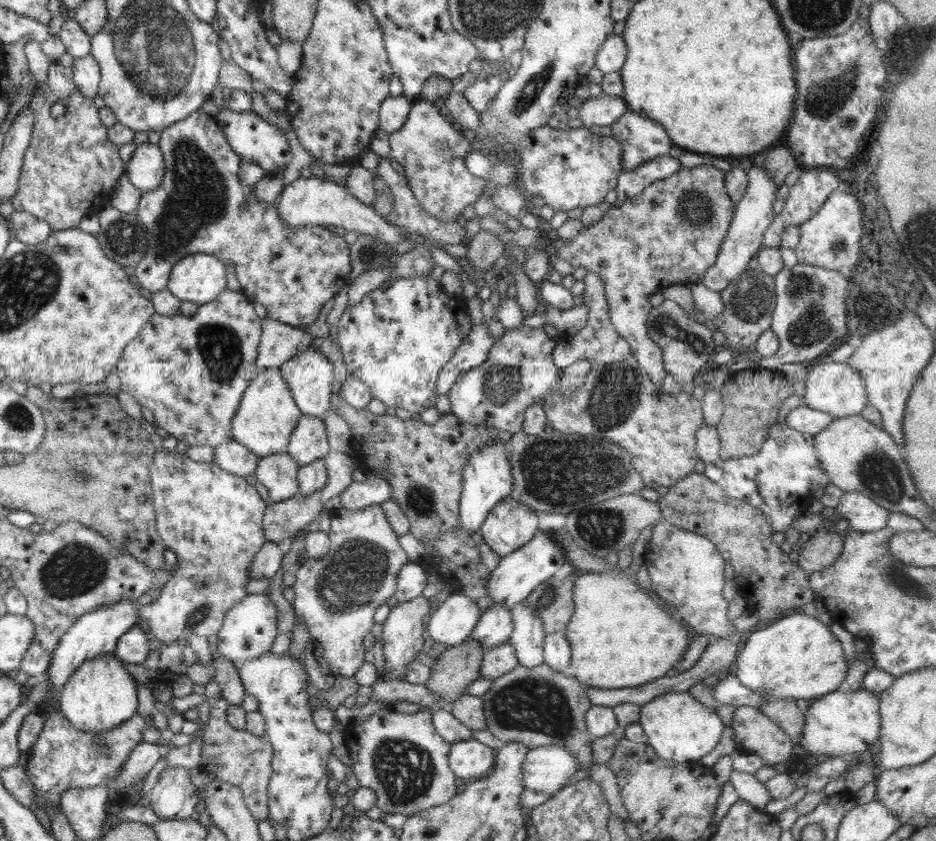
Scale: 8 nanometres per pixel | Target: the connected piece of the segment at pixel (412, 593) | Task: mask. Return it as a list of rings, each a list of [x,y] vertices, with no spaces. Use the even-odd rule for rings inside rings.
[[[409,560],[398,573],[397,589],[394,595],[398,603],[405,603],[422,595],[427,585],[426,569],[422,568],[420,561]]]

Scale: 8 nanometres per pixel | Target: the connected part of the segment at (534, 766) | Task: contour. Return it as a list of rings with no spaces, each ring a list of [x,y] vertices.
[[[553,744],[529,749],[522,765],[525,788],[546,794],[557,793],[578,772],[582,755]]]

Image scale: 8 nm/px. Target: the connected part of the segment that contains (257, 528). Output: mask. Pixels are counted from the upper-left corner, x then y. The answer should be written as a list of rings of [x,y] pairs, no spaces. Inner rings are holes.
[[[161,449],[154,452],[149,467],[153,488],[153,507],[156,516],[156,530],[166,549],[177,554],[178,567],[173,577],[161,587],[159,598],[149,606],[139,605],[139,620],[146,620],[150,632],[163,642],[184,641],[192,634],[212,636],[223,625],[225,614],[247,594],[248,569],[254,555],[267,541],[262,529],[266,502],[260,497],[256,487],[250,485],[244,476],[234,476],[213,462],[200,463],[179,454]]]

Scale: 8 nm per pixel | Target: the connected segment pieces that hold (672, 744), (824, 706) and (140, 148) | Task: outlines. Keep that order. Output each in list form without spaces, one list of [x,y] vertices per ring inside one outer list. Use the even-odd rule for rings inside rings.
[[[667,692],[641,706],[639,723],[647,736],[653,756],[688,763],[705,757],[721,739],[725,725],[712,710],[687,692]]]
[[[848,687],[838,689],[809,701],[805,712],[805,725],[800,738],[795,740],[802,751],[808,755],[846,758],[848,754],[870,750],[880,736],[881,716],[879,697],[865,688],[852,691]]]
[[[143,143],[136,145],[126,173],[130,183],[141,193],[158,189],[165,172],[162,151],[157,144]]]

